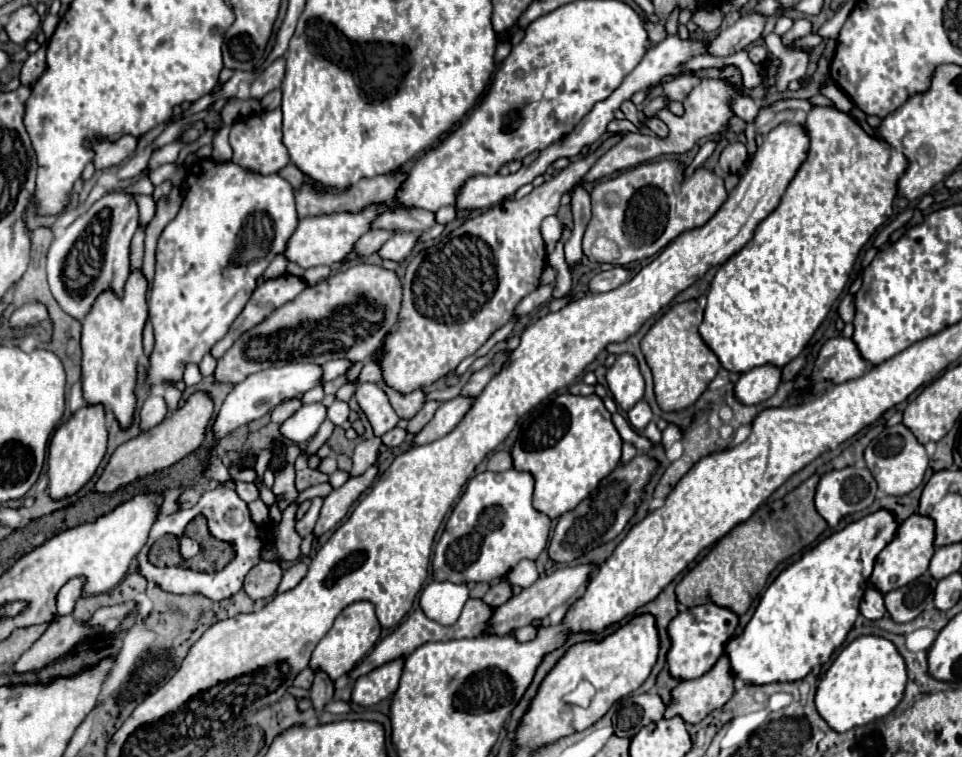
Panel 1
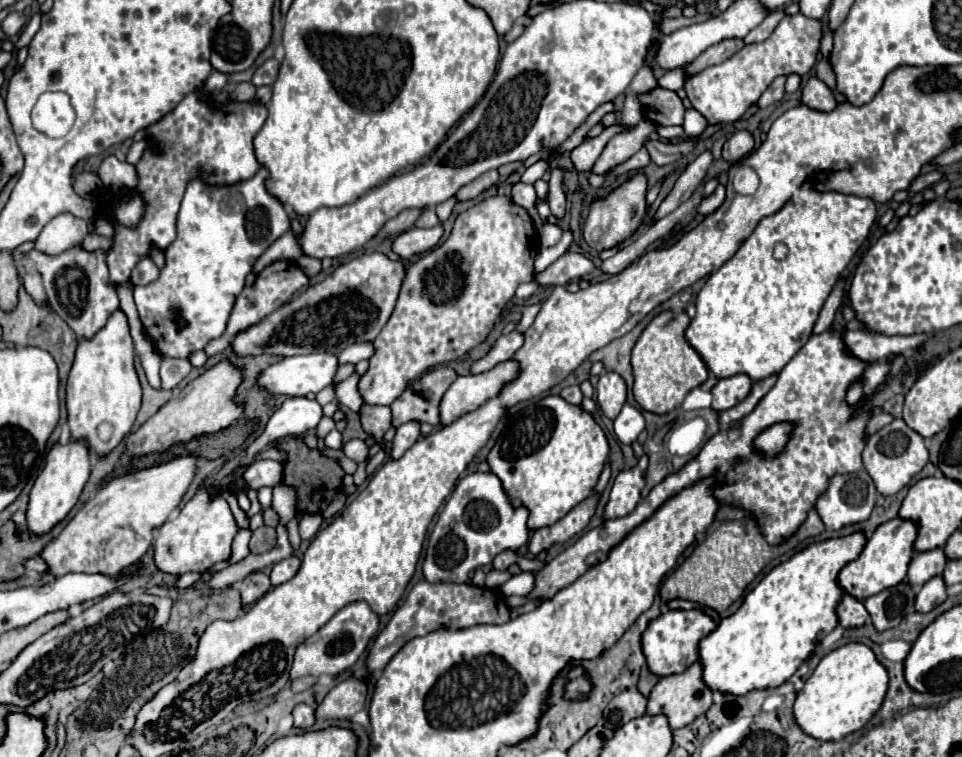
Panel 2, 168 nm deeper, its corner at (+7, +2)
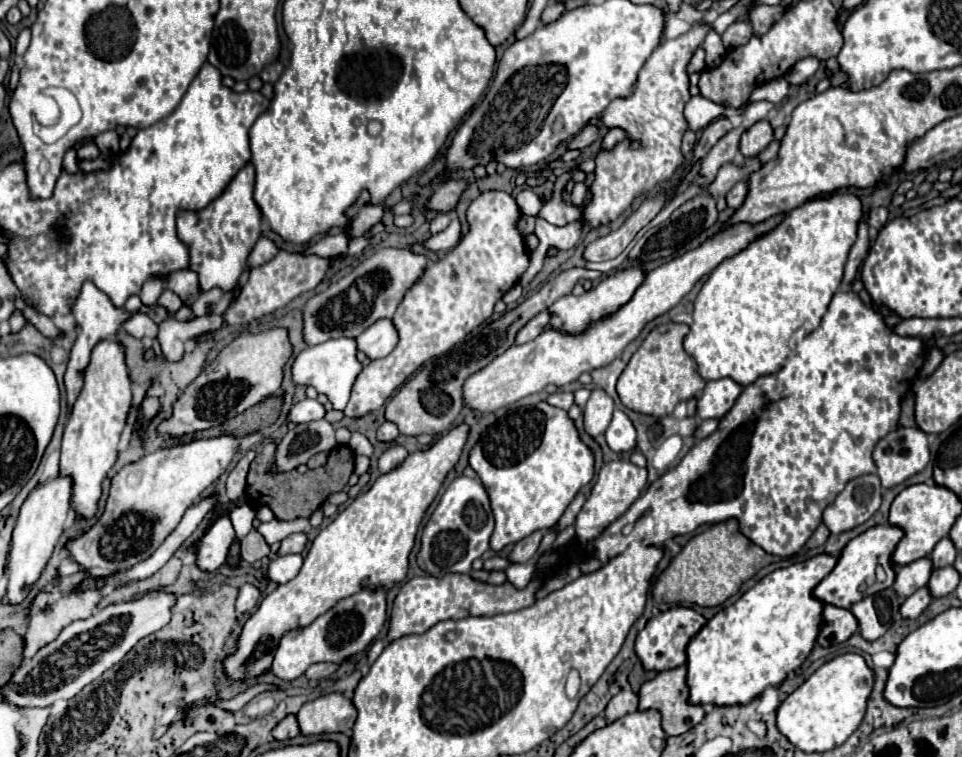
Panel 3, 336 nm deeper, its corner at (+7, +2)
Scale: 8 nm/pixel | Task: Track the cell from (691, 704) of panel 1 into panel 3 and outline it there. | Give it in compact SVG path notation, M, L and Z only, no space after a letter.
M677 666L673 670L665 670L659 672L653 680L647 680L641 688L639 688L639 710L659 710L661 712L661 728L665 730L667 736L679 736L685 734L687 730L691 730L693 726L697 726L705 712L703 706L693 706L687 704L687 684L685 684L685 676L687 676L687 668L685 666Z

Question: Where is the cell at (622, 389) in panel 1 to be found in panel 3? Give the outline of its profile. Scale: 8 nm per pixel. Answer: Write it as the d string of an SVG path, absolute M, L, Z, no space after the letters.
M595 388L583 408L585 432L591 438L603 434L607 430L607 424L611 422L611 412L613 412L613 400L601 388Z

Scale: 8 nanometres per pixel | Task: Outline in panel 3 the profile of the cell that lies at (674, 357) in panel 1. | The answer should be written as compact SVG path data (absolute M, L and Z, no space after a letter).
M667 322L649 332L641 348L631 356L627 368L617 380L617 394L625 408L649 416L671 414L679 402L687 402L699 396L705 388L705 380L697 372L695 360L683 350L683 340L689 332L687 324Z

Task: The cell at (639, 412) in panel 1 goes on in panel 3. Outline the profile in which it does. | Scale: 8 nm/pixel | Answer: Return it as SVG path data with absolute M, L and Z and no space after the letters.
M615 410L613 420L611 420L609 428L605 430L607 446L617 454L631 452L631 450L635 450L635 438L637 438L635 428L633 428L631 420L627 418L627 414L621 410Z

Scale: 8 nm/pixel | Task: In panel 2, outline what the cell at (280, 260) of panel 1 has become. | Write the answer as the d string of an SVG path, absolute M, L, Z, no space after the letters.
M287 232L287 236L281 236L271 248L267 248L267 252L263 252L263 256L255 262L253 272L261 272L265 266L277 262L277 260L297 260L301 256L299 252L299 244L293 236L293 232Z

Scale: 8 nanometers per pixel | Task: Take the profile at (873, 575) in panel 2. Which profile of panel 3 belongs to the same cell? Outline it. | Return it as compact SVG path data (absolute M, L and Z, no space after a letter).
M873 526L863 534L855 536L839 554L835 568L815 586L813 596L823 604L833 604L839 608L851 608L863 596L871 596L883 588L889 588L895 580L895 568L891 564L891 554L897 542L903 538L903 530L897 526Z

